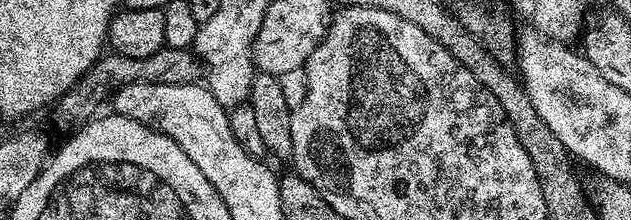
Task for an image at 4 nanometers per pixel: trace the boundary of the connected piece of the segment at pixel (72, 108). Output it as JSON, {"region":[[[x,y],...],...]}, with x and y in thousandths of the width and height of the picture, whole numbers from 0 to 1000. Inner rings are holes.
{"region":[[[260,209],[250,223],[250,241],[238,241],[238,259],[200,259],[182,241],[160,245],[138,332],[139,359],[130,345],[109,414],[105,418],[108,450],[97,441],[87,473],[95,495],[97,582],[125,586],[133,573],[135,550],[127,536],[127,505],[144,505],[154,518],[155,459],[170,441],[182,436],[192,395],[212,386],[214,377],[255,377],[257,386],[295,386],[312,373],[320,341],[320,305],[309,245],[296,214]]]}

